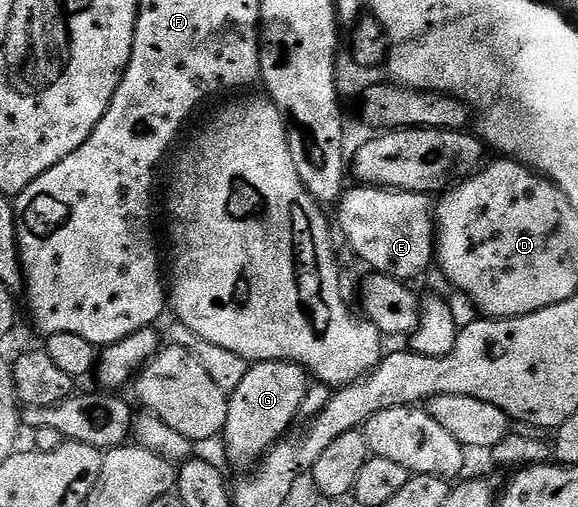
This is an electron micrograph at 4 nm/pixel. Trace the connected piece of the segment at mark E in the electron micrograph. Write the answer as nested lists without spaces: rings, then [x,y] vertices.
[[[363,184],[353,187],[353,190],[352,187],[345,189],[335,207],[340,230],[349,248],[375,273],[411,283],[411,278],[418,277],[434,262],[434,212],[429,195]]]

